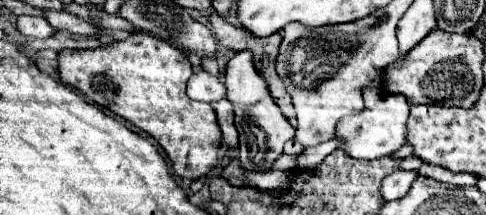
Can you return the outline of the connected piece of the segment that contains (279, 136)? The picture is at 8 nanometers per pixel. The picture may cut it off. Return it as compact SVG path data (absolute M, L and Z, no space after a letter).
M248 52L234 54L234 58L228 62L224 78L228 88L228 100L234 104L236 130L240 134L238 160L244 170L268 172L272 170L274 160L282 156L284 144L294 138L294 128L282 116L280 108L276 108L268 92L268 86L264 84L264 80L260 80L260 74L256 72L256 68L252 68L252 56L248 56Z

